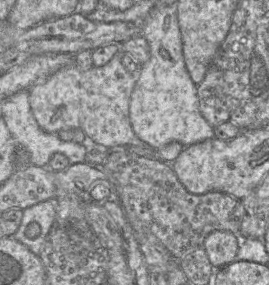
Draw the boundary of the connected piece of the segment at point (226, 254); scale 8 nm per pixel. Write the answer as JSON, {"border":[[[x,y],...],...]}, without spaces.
{"border":[[[216,230],[206,237],[203,249],[214,269],[219,269],[236,259],[239,243],[237,234]]]}

